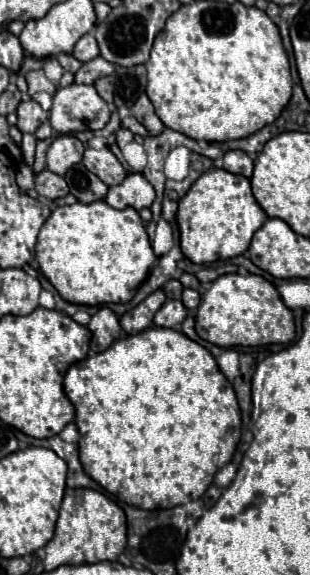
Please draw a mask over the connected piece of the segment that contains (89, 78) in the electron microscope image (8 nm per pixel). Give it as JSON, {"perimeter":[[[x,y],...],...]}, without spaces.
{"perimeter":[[[101,56],[99,58],[93,58],[91,62],[85,62],[77,72],[75,72],[75,82],[77,84],[95,84],[97,78],[101,76],[107,76],[107,74],[113,74],[115,66],[111,66],[107,60],[103,60]]]}

